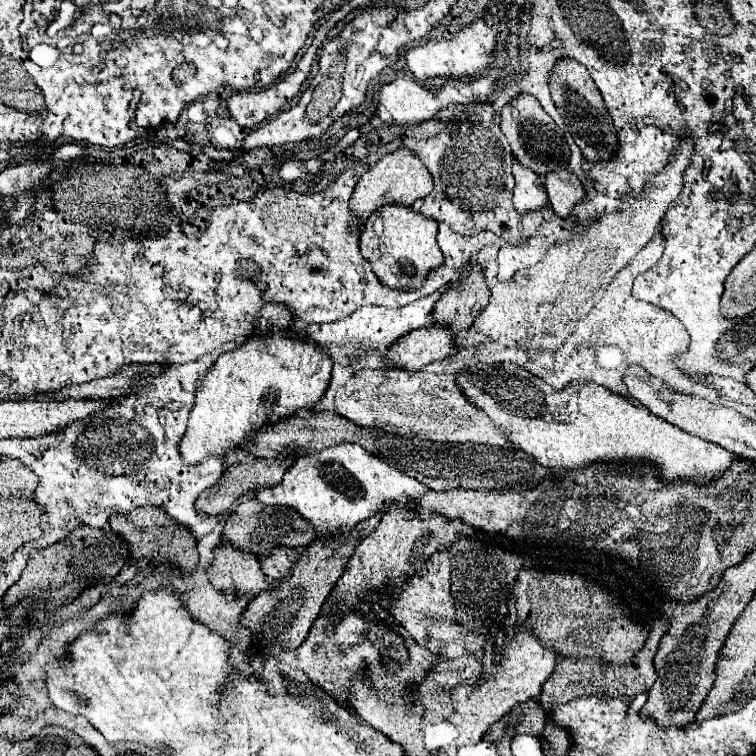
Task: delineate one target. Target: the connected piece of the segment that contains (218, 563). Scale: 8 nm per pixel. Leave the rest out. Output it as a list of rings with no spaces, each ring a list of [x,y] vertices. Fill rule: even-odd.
[[[224,537],[220,539],[220,543],[214,547],[212,553],[214,559],[206,569],[206,573],[216,589],[228,593],[238,591],[252,595],[270,589],[270,583],[266,581],[266,575],[262,573],[256,555],[244,553]]]

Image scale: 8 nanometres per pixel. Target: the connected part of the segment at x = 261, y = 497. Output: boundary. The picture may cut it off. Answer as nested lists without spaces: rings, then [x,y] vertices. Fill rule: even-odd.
[[[342,443],[312,455],[300,455],[284,473],[280,485],[258,489],[256,499],[264,505],[276,503],[300,511],[300,515],[316,527],[318,535],[326,539],[332,533],[350,531],[358,521],[386,509],[384,503],[402,505],[410,499],[422,497],[422,493],[426,493],[426,487],[416,479],[396,471],[376,455],[364,451],[360,445]]]

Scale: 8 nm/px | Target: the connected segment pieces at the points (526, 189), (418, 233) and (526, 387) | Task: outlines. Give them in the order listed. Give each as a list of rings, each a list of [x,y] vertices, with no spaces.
[[[514,159],[512,165],[512,175],[514,175],[514,207],[520,213],[526,213],[530,209],[540,209],[548,205],[548,195],[544,191],[544,183],[540,175],[534,171],[528,171],[522,163]]]
[[[382,205],[366,223],[360,237],[362,255],[372,263],[378,279],[396,289],[418,289],[430,269],[444,263],[444,255],[436,243],[438,223],[422,213],[414,213],[406,205]]]
[[[474,363],[458,373],[458,387],[466,401],[490,417],[514,449],[522,449],[544,467],[584,469],[598,459],[650,461],[660,467],[664,483],[688,479],[702,485],[712,477],[720,477],[732,461],[740,459],[740,455],[734,455],[716,443],[708,443],[664,423],[632,399],[616,395],[596,383],[576,381],[554,391],[522,365]]]

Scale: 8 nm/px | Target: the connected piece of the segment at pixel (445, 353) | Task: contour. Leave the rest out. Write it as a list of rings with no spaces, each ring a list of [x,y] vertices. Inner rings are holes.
[[[434,323],[424,329],[416,329],[404,337],[400,337],[388,351],[388,361],[408,369],[418,371],[420,367],[446,359],[458,353],[454,335],[442,323]]]

